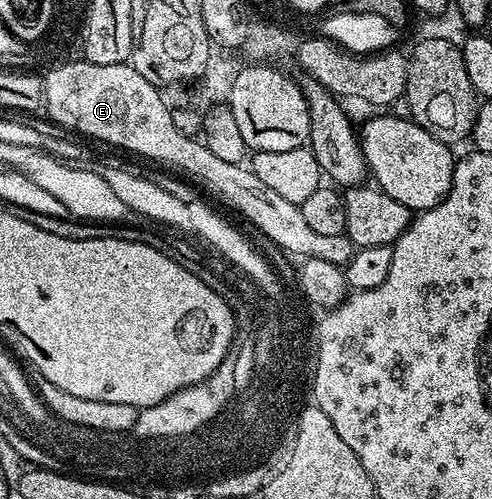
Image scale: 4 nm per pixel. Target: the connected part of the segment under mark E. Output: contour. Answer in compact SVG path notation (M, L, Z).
M73 61L68 63L62 63L53 66L49 70L48 76L43 76L42 79L42 107L43 110L48 110L46 113L47 118L52 120L53 123L58 123L61 126L67 128L69 132L75 133L77 136L86 137L84 135L89 135L92 139L101 139L104 143L109 143L112 147L121 147L124 151L133 151L136 155L141 155L144 159L153 159L156 163L165 163L168 167L173 167L176 171L185 171L192 179L197 179L206 190L212 195L217 195L222 202L228 207L233 207L242 218L248 223L253 223L270 242L276 247L281 247L284 251L289 251L292 255L300 255L303 260L305 259L317 259L318 261L330 261L334 265L338 265L340 268L345 267L350 260L352 260L352 252L354 250L352 242L348 240L347 234L335 235L334 237L326 237L322 233L317 233L315 229L310 229L310 225L306 225L306 217L302 217L302 209L300 204L294 201L285 201L279 193L271 190L265 183L260 180L259 177L254 177L254 173L247 166L241 165L239 163L231 164L227 161L222 161L219 157L214 157L213 153L207 149L206 145L199 138L186 136L185 133L180 133L177 126L174 125L173 118L171 117L169 104L164 104L164 99L162 96L161 88L156 87L150 81L146 81L146 77L142 77L142 73L138 73L135 69L128 63L115 63L114 65L94 65L87 61Z

